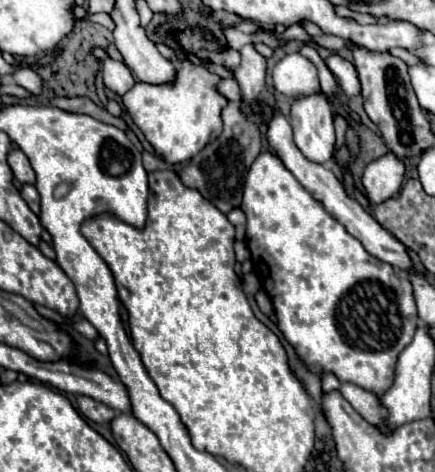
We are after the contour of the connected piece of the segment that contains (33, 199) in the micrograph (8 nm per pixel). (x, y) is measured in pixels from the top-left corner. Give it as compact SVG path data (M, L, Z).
M25 184L23 186L23 190L21 190L21 196L23 196L23 200L27 202L27 206L39 216L39 192L35 190L35 186L29 186L29 184Z

